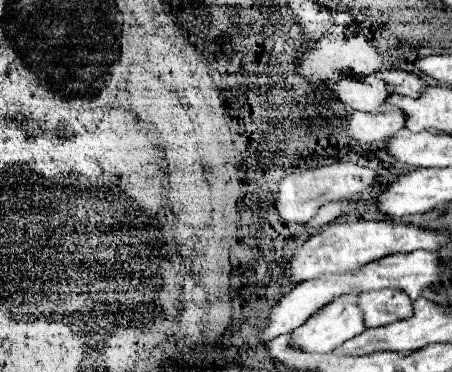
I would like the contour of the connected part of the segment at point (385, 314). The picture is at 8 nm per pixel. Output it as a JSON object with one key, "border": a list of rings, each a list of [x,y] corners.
{"border":[[[373,290],[359,296],[359,308],[367,328],[391,324],[411,316],[411,300],[399,290]]]}

